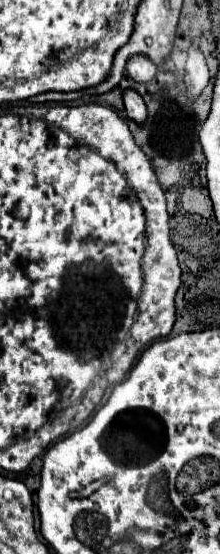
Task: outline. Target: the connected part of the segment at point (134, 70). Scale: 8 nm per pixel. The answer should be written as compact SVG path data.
M135 54L127 62L127 72L133 80L151 80L155 70L157 70L157 66L145 54Z

